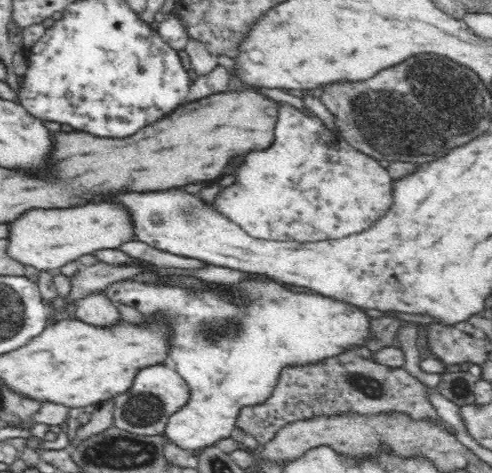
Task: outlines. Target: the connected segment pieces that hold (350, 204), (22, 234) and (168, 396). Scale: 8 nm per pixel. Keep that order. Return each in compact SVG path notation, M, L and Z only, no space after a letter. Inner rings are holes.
M280 102L278 106L280 106L280 114L278 114L272 146L266 150L252 150L252 154L246 154L244 162L234 170L234 184L230 188L220 190L214 200L216 210L220 210L220 214L224 214L234 224L242 226L248 235L252 234L251 238L276 238L276 242L322 242L324 238L348 238L348 234L360 234L360 230L368 230L368 226L372 226L376 218L388 214L388 206L392 206L392 182L396 180L392 178L388 169L380 165L379 161L372 160L370 155L360 154L356 148L352 148L352 145L348 146L348 142L334 132L336 129L328 128L324 121L310 110L296 108L288 102Z
M112 202L66 210L32 210L9 224L13 228L13 234L6 240L9 257L39 271L54 272L96 250L122 249L127 243L137 242L132 222L128 222L128 210L124 210L124 206L112 206Z
M171 364L146 367L124 394L114 397L113 426L136 436L158 436L165 431L168 418L189 398L189 386Z

